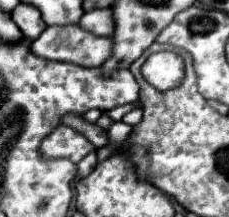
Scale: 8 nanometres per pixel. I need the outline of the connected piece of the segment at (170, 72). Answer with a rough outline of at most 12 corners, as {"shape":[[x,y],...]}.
{"shape":[[171,51],[149,55],[143,77],[159,91],[183,81],[183,59]]}

